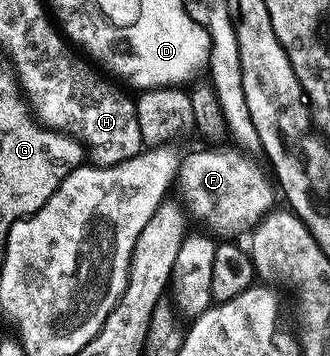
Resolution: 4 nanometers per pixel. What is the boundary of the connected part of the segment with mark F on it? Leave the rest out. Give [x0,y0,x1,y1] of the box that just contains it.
[176,151,276,241]

